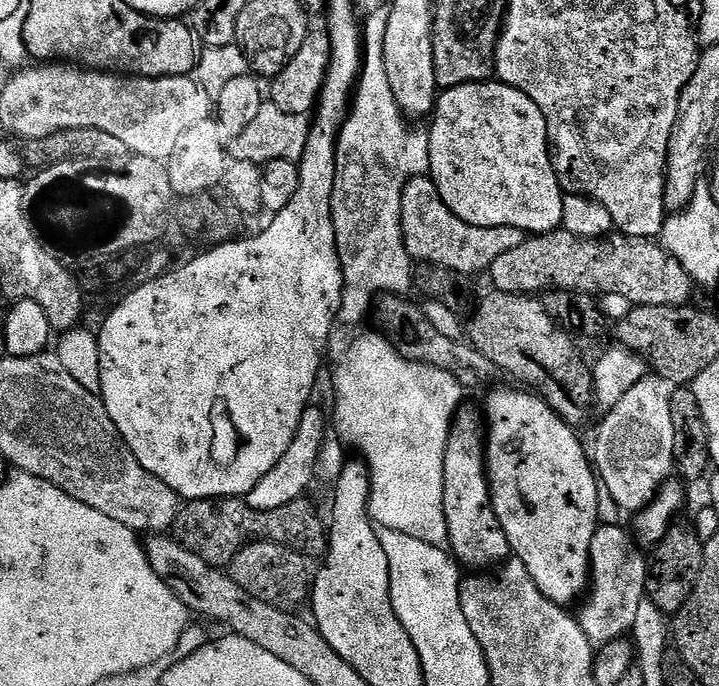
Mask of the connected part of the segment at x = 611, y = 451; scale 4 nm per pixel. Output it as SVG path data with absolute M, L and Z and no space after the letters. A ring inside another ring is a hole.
M646 375L623 395L618 406L606 413L596 432L594 471L599 483L605 484L614 502L618 502L621 513L642 511L673 475L674 421L670 418L673 387L658 375Z

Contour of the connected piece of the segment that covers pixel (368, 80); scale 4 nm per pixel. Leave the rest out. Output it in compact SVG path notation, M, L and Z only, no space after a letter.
M387 11L376 12L362 24L362 63L360 78L354 85L354 95L348 117L336 139L336 181L332 195L332 221L338 258L344 275L344 297L340 303L339 323L360 324L369 319L374 301L381 294L404 294L414 284L414 261L402 238L402 194L404 187L419 176L430 173L430 146L427 131L413 126L394 102L390 81L386 79L386 62L382 58L382 42L386 42Z

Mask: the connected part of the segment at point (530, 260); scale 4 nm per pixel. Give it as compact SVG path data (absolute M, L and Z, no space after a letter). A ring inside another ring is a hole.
M557 230L529 235L515 250L502 254L490 269L492 288L515 296L543 294L550 290L590 292L597 298L619 294L633 306L685 307L692 296L690 274L655 239L609 234L599 240L578 238Z

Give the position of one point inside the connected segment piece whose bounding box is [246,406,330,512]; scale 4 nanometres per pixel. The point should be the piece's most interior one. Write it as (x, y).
(286, 482)

